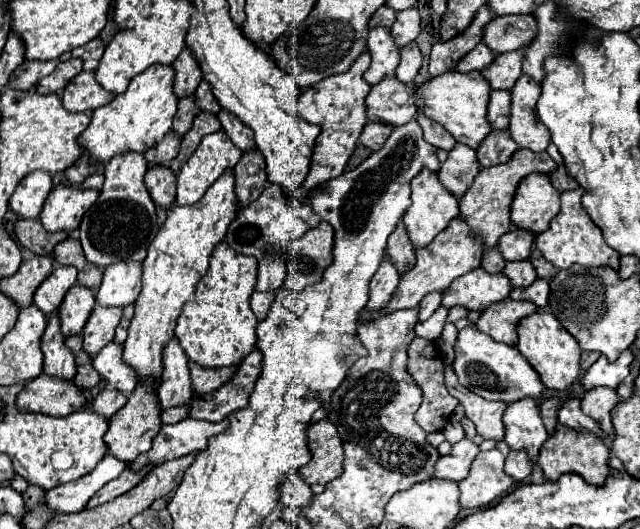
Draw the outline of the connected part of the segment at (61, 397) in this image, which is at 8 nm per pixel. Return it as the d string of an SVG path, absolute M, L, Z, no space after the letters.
M40 375L24 385L16 397L16 407L22 413L42 413L50 417L64 417L72 411L82 409L86 403L84 395L76 385L58 381L50 375Z

